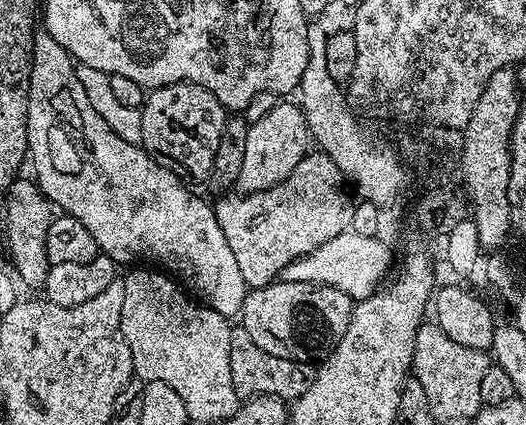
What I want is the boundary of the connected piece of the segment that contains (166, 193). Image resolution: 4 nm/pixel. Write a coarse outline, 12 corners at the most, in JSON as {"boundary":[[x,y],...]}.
{"boundary":[[33,37],[29,158],[117,264],[215,312],[247,287],[216,209],[123,140],[78,63]]}

